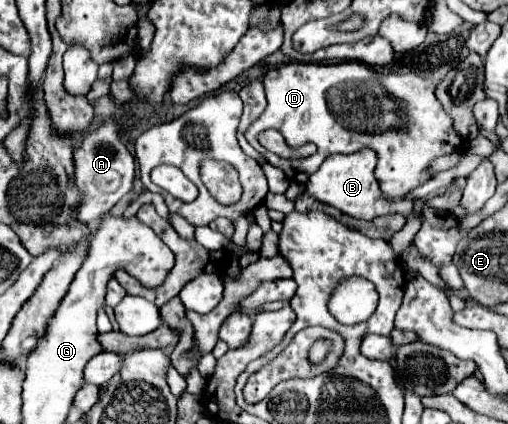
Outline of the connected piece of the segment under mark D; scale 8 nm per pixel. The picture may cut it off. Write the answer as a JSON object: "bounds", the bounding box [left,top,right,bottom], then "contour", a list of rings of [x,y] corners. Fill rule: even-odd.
{"bounds":[245,61,465,199],"contour":[[[343,61],[343,63],[329,63],[329,65],[285,63],[277,69],[267,71],[267,75],[263,77],[263,85],[265,85],[265,95],[267,95],[269,105],[263,111],[263,115],[249,127],[245,137],[261,155],[267,157],[269,163],[279,167],[287,175],[287,179],[295,181],[295,183],[305,183],[307,177],[315,169],[319,169],[319,165],[325,161],[325,157],[329,157],[333,153],[355,153],[363,147],[371,147],[377,153],[375,179],[379,181],[381,191],[385,197],[397,199],[431,179],[431,175],[427,173],[427,167],[437,157],[459,151],[465,145],[465,139],[453,129],[453,119],[445,113],[445,109],[437,101],[437,97],[433,93],[435,85],[429,79],[423,79],[415,73],[385,75],[385,73],[377,71],[375,67],[359,63],[359,61]],[[265,129],[277,129],[285,137],[286,143],[294,149],[305,143],[315,143],[317,153],[311,157],[305,157],[305,159],[299,159],[299,161],[285,161],[259,145],[257,135]]]}

